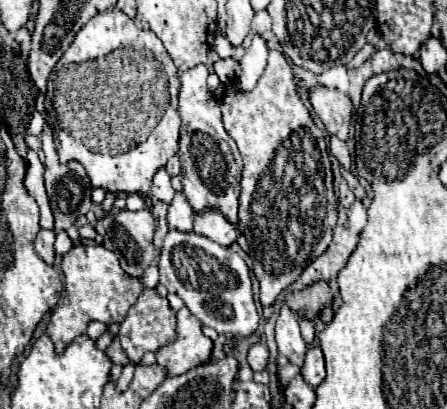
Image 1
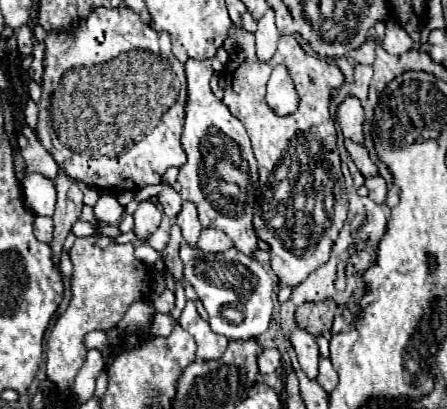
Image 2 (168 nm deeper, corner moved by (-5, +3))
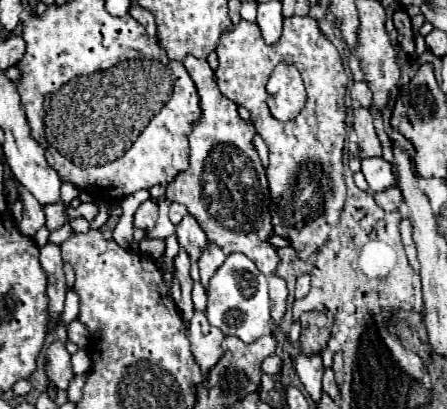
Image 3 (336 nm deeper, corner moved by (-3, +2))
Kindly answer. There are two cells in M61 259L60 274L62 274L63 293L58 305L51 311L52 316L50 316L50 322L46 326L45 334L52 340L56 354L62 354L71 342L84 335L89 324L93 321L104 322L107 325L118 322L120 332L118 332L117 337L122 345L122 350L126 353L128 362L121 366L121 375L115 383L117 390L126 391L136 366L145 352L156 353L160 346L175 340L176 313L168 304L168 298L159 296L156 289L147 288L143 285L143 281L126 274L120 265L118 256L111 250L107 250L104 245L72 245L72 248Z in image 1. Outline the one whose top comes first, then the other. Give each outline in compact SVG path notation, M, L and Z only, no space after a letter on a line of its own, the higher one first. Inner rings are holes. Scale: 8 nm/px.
M72 245L61 259L63 293L58 305L51 311L45 331L54 344L56 354L62 354L71 342L83 336L93 321L107 325L114 322L121 324L145 287L143 281L124 272L118 256L104 245Z
M144 287L144 291L140 293L136 304L133 304L128 310L128 315L120 324L120 332L118 332L118 340L122 345L122 350L126 353L128 362L121 366L121 375L115 382L117 390L126 391L135 372L138 362L144 356L145 352L154 352L160 346L167 345L175 340L176 336L176 313L168 304L168 298L159 296L154 288Z

